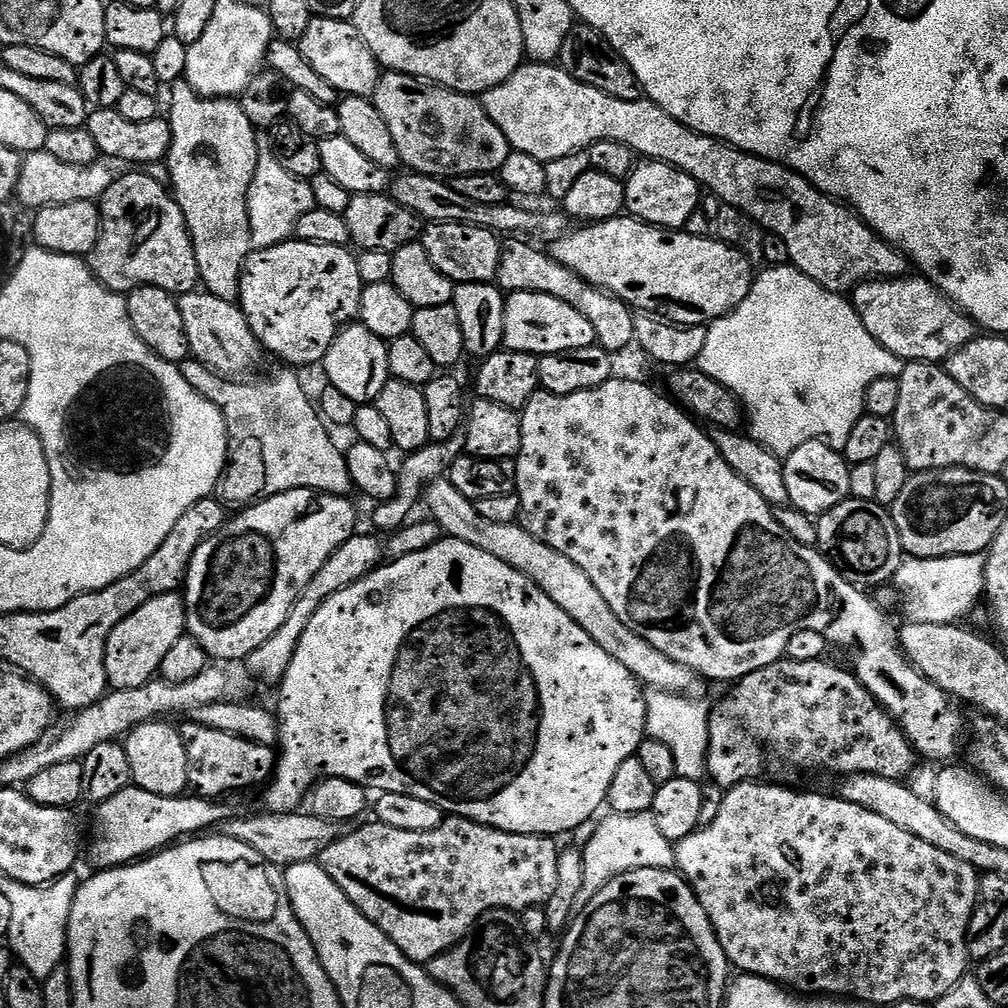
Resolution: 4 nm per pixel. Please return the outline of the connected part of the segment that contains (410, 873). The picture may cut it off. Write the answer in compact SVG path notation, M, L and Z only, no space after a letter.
M449 815L438 830L394 830L394 826L386 826L379 822L364 824L361 828L345 831L318 858L319 866L330 874L332 881L340 887L342 894L350 898L350 902L357 908L367 920L374 922L389 936L406 954L408 960L412 960L418 965L427 965L428 961L434 959L438 954L442 954L447 948L453 948L455 944L460 943L469 932L473 931L479 925L480 916L486 914L495 908L505 908L507 912L517 914L524 911L525 908L539 908L547 904L550 894L554 894L554 889L558 886L558 858L560 857L560 848L557 841L550 836L535 836L534 834L514 834L513 832L503 832L497 828L491 828L489 824L479 824L473 820L467 820L464 816Z

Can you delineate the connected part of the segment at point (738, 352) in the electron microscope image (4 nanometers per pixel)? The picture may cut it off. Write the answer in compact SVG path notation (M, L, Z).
M768 266L763 271L765 272L761 276L759 273L753 279L750 294L746 294L746 298L733 312L729 312L721 320L714 320L707 325L706 346L702 346L698 367L710 378L722 382L722 386L729 388L737 396L746 413L747 435L762 446L766 446L775 456L786 458L794 450L798 450L798 446L811 440L822 440L831 444L833 448L842 450L846 446L846 438L850 438L850 430L854 430L854 422L858 422L858 418L865 415L864 395L870 382L883 376L899 377L900 371L904 369L905 361L890 354L890 350L886 350L886 346L879 344L874 338L874 334L870 334L870 330L866 330L851 299L845 298L841 293L826 290L821 284L814 282L814 278L802 274L797 268L791 266Z

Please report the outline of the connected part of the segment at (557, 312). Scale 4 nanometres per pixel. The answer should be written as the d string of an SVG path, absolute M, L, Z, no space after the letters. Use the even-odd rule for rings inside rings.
M513 292L506 299L506 326L504 327L504 348L510 352L528 352L542 357L566 350L582 350L597 343L594 326L566 302L550 298L550 294L537 292Z

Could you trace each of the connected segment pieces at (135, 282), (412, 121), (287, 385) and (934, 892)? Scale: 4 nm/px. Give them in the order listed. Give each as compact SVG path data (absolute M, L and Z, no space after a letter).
M128 170L125 172L128 172L125 176L117 175L113 179L112 185L106 190L106 194L100 197L98 201L100 206L100 237L94 246L94 250L86 258L88 269L94 273L99 284L103 284L104 287L109 288L112 292L121 294L127 294L134 291L135 288L141 288L142 286L158 286L162 290L172 293L177 298L186 295L188 292L197 291L201 287L198 258L194 254L194 242L190 238L190 230L186 226L186 218L178 206L176 197L172 195L171 191L161 181L150 178L147 171Z
M385 71L374 99L382 118L386 118L386 126L390 126L390 134L394 134L394 146L398 146L405 169L451 178L479 172L499 173L502 162L506 162L510 151L506 134L494 126L475 95L452 92L401 72Z
M189 358L179 365L182 378L202 394L222 414L228 431L228 463L220 481L216 484L215 493L221 501L226 502L232 510L240 510L257 500L282 494L286 490L309 488L315 492L329 492L335 496L348 496L354 485L350 478L347 455L332 441L333 433L324 423L317 405L308 397L304 384L292 370L276 372L269 380L248 380L252 378L229 378L220 375L213 368L207 368L201 360Z
M749 782L727 789L724 801L718 810L718 818L710 826L699 827L694 834L675 841L676 868L694 890L702 910L710 918L716 931L718 942L733 969L750 976L761 976L773 980L796 994L811 994L816 998L843 998L859 1000L861 1005L900 1004L903 1000L928 1000L934 1002L942 998L965 976L970 968L968 954L968 927L970 918L980 898L981 873L966 862L958 862L946 850L914 838L910 830L894 826L894 822L854 806L854 802L841 800L839 795L819 796L816 792L795 792L792 788L779 788L769 782Z

